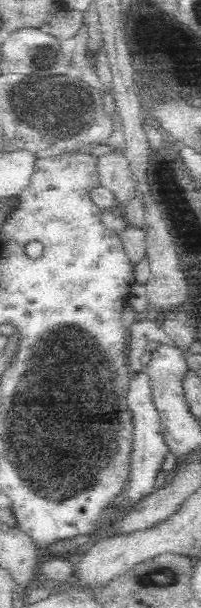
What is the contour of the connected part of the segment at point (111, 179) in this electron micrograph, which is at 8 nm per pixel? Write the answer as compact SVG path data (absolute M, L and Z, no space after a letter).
M113 149L103 154L99 158L98 171L102 186L112 190L121 204L136 195L130 162L123 155L123 151Z

